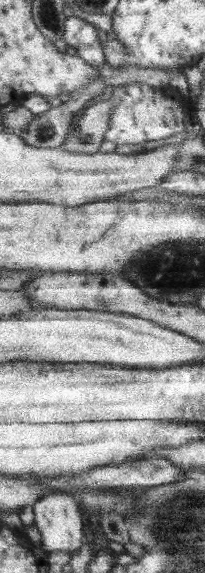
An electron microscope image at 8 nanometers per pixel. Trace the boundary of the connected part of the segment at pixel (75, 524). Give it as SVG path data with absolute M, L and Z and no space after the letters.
M67 492L49 493L34 504L35 524L45 550L64 550L73 555L85 544L81 508L80 502Z

